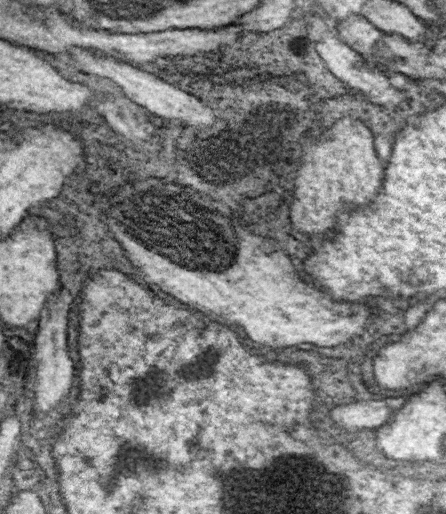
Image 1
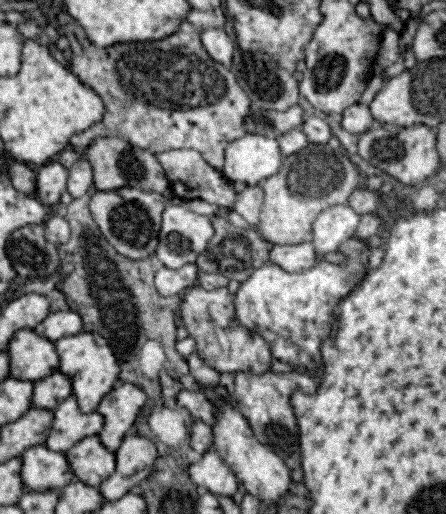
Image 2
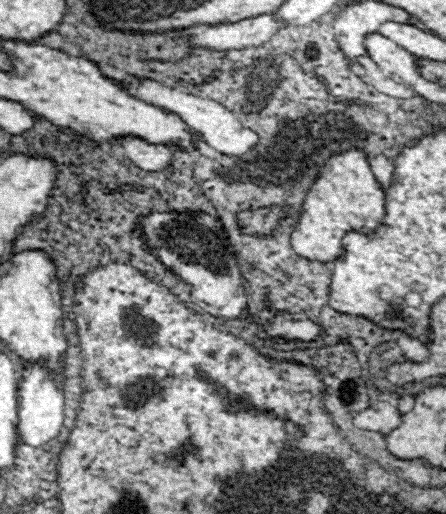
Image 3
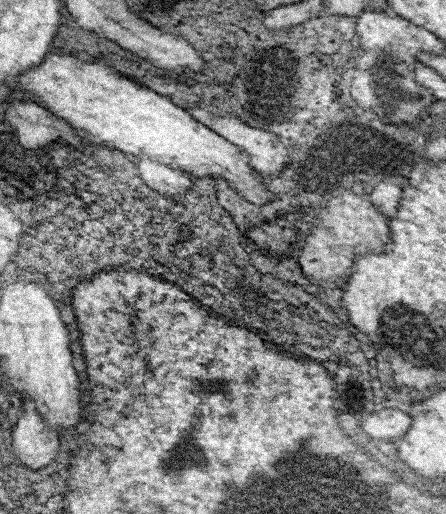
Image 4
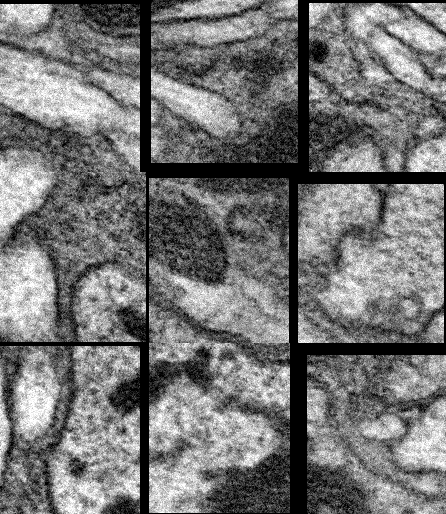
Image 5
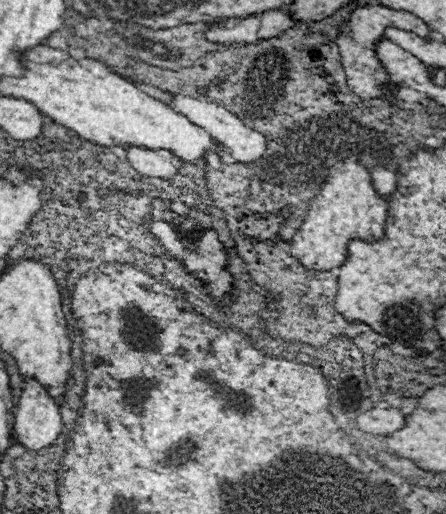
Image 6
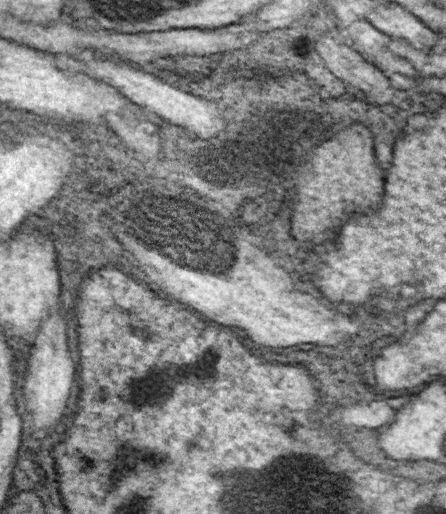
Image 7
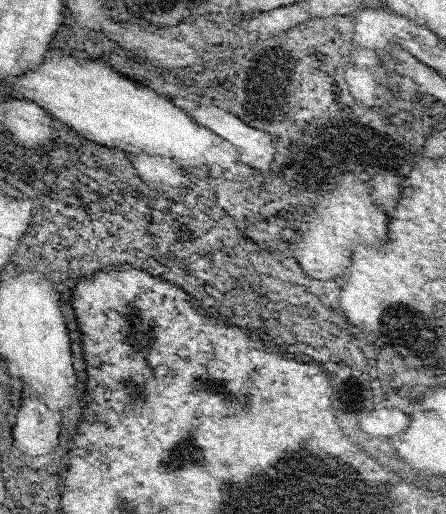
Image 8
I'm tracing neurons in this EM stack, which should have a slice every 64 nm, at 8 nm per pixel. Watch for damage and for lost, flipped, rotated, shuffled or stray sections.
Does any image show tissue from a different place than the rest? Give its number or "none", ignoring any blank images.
2

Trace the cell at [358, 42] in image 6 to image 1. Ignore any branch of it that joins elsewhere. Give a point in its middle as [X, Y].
[340, 0]

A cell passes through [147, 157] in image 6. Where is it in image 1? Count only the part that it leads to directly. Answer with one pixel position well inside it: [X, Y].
[130, 119]

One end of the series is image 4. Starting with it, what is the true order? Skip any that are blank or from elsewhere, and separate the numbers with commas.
4, 8, 6, 3, 5, 7, 1

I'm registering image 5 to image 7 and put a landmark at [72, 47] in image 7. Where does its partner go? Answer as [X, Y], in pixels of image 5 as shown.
[62, 51]

